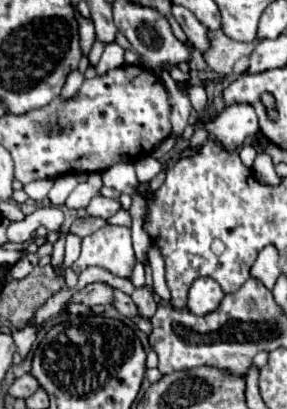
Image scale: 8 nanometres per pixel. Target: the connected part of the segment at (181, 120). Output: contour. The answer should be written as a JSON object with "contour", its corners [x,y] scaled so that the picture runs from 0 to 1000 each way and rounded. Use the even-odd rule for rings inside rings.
{"contour":[[[571,174],[557,183],[557,198],[564,208],[578,213],[585,222],[585,237],[592,237],[592,262],[599,262],[599,315],[606,325],[634,325],[655,306],[655,281],[669,271],[669,252],[662,252],[662,237],[648,222],[627,222],[613,213],[613,198],[592,188],[585,174]]]}

